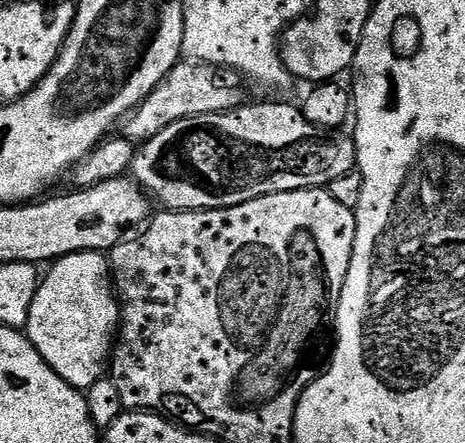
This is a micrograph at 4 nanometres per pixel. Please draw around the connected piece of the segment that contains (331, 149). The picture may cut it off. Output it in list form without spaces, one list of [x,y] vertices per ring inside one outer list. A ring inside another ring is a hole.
[[[245,102],[238,108],[182,118],[166,126],[135,149],[130,172],[145,193],[152,198],[157,196],[165,209],[199,210],[232,208],[244,200],[265,196],[267,192],[290,192],[297,181],[302,182],[305,188],[315,188],[324,182],[320,180],[337,180],[356,167],[356,141],[349,133],[347,136],[344,130],[329,130],[310,123],[297,105],[295,108],[292,104]],[[172,184],[176,188],[188,185],[184,193],[172,192]]]

